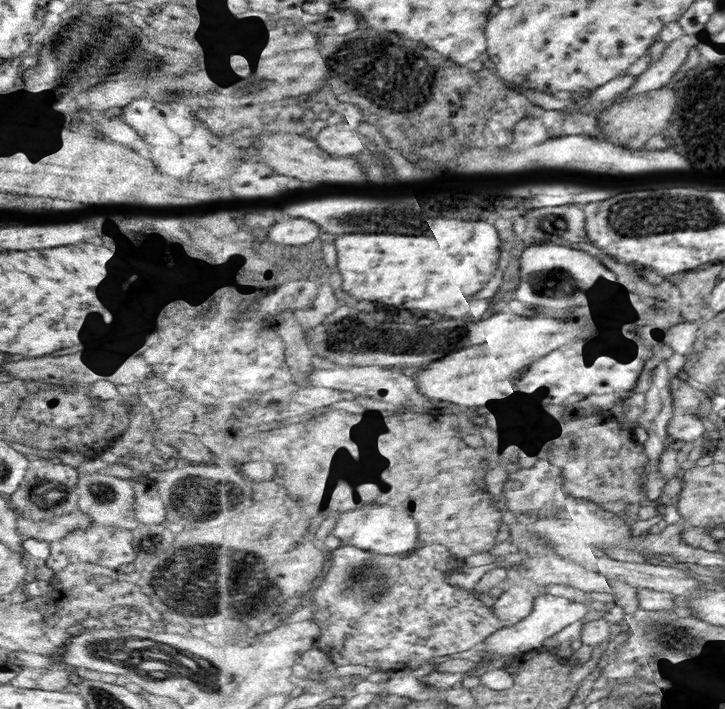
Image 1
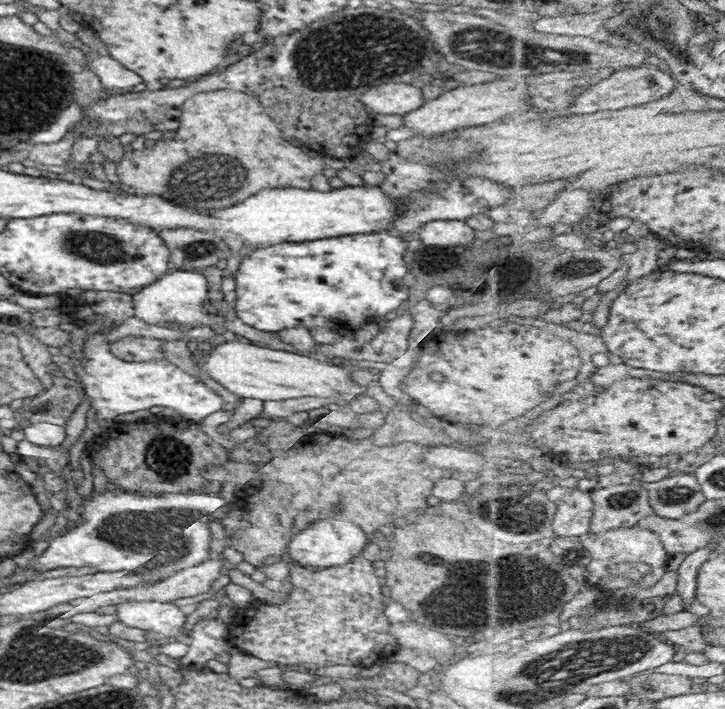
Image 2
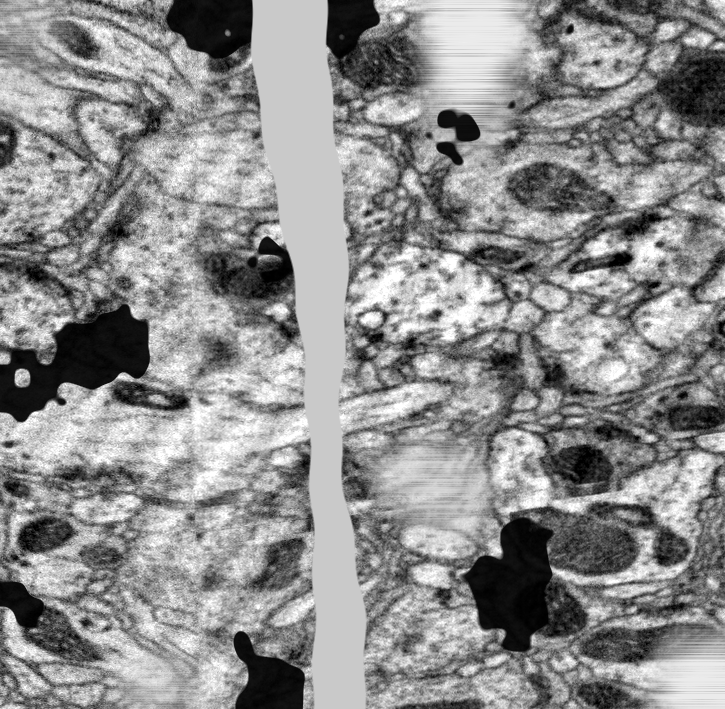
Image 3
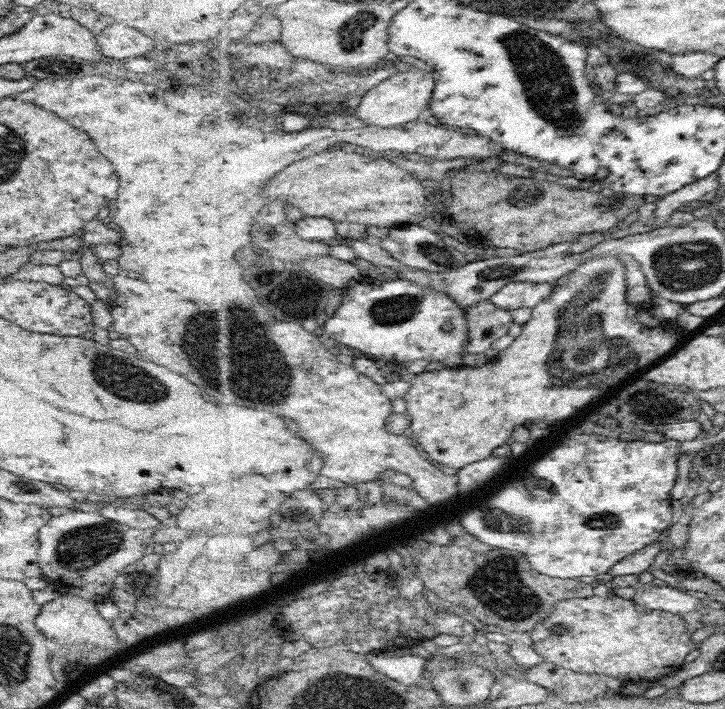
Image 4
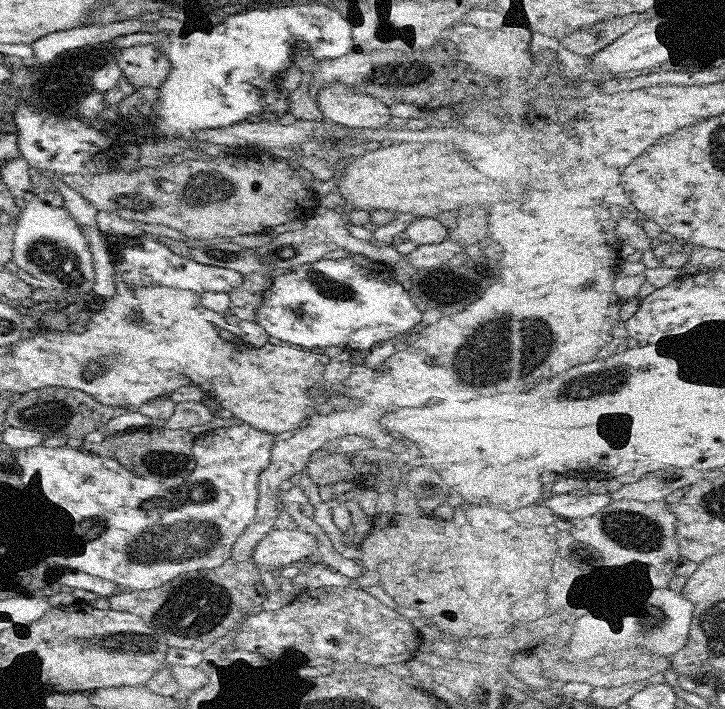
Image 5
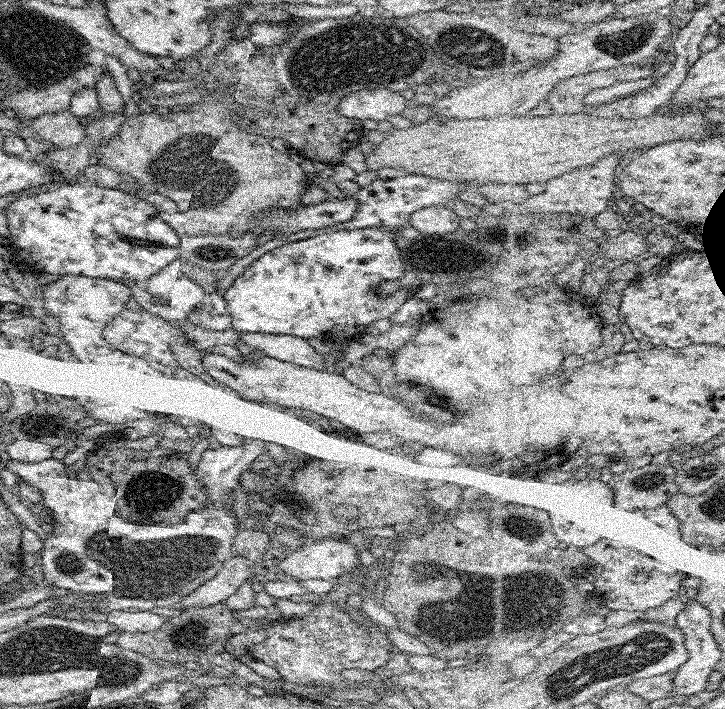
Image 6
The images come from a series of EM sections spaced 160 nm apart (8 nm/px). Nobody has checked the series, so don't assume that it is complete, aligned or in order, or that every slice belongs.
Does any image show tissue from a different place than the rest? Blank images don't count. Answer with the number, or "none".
none

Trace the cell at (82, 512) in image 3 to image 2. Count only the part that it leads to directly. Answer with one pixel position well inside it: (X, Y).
(574, 507)

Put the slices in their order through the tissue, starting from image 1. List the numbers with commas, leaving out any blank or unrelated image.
1, 2, 6, 3, 5, 4

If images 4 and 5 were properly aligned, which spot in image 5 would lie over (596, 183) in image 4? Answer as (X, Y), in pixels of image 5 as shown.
(146, 174)

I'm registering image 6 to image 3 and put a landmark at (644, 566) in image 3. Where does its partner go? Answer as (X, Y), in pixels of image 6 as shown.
(100, 573)

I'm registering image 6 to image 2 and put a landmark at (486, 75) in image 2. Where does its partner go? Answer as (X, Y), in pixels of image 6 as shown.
(477, 76)

